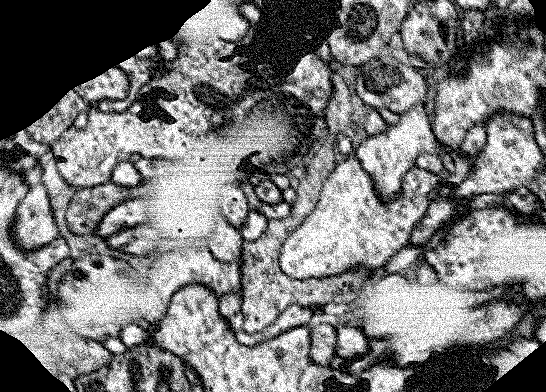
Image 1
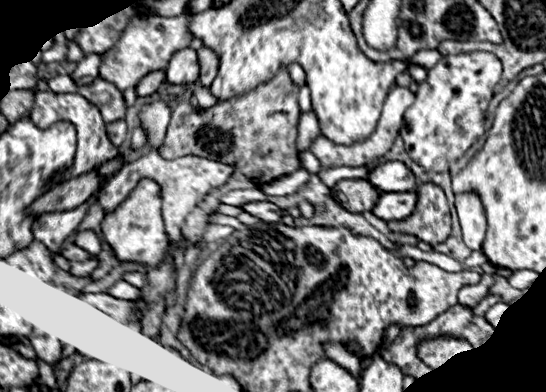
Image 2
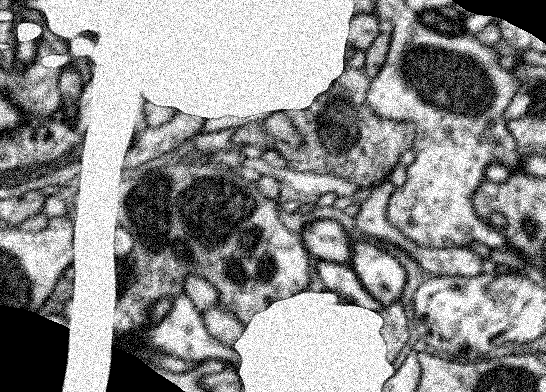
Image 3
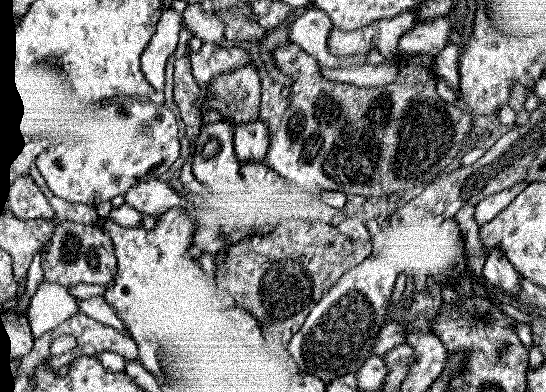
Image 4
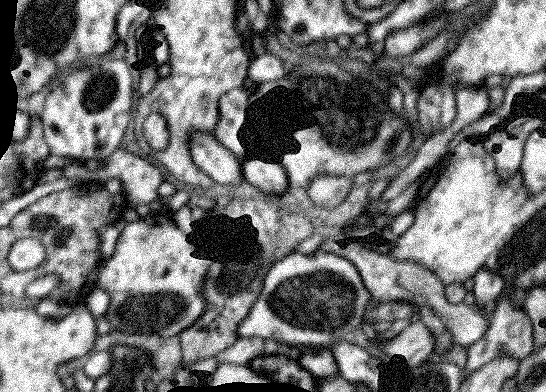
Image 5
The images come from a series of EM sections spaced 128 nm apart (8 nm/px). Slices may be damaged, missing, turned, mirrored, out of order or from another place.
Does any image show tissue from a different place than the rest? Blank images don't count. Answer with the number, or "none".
none

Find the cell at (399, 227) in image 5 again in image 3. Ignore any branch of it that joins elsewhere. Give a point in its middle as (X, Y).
(158, 113)

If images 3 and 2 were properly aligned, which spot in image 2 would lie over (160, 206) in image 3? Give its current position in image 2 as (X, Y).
(216, 318)

